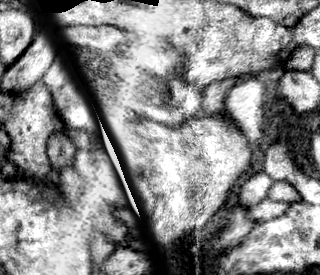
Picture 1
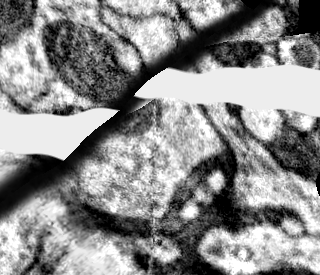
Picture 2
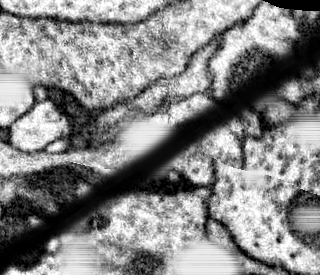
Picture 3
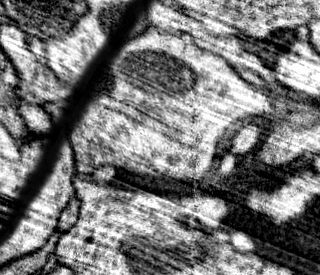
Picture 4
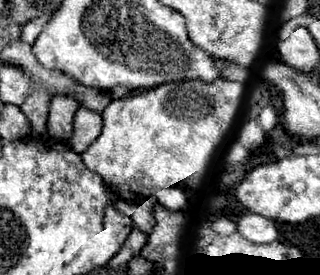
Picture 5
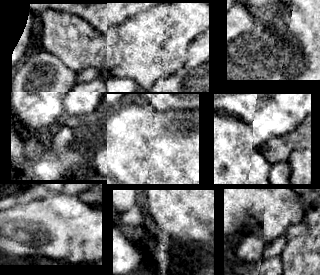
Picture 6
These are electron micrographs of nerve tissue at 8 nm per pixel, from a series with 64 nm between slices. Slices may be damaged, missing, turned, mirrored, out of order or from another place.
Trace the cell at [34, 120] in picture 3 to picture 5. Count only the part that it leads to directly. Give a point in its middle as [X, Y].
[294, 44]

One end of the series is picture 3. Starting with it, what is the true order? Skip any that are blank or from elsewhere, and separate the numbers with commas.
3, 4, 2, 5, 6, 1

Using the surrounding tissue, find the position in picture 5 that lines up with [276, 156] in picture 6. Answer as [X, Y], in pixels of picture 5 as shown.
[93, 105]

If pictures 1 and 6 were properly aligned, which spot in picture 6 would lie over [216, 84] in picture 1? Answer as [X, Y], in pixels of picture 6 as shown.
[139, 80]

